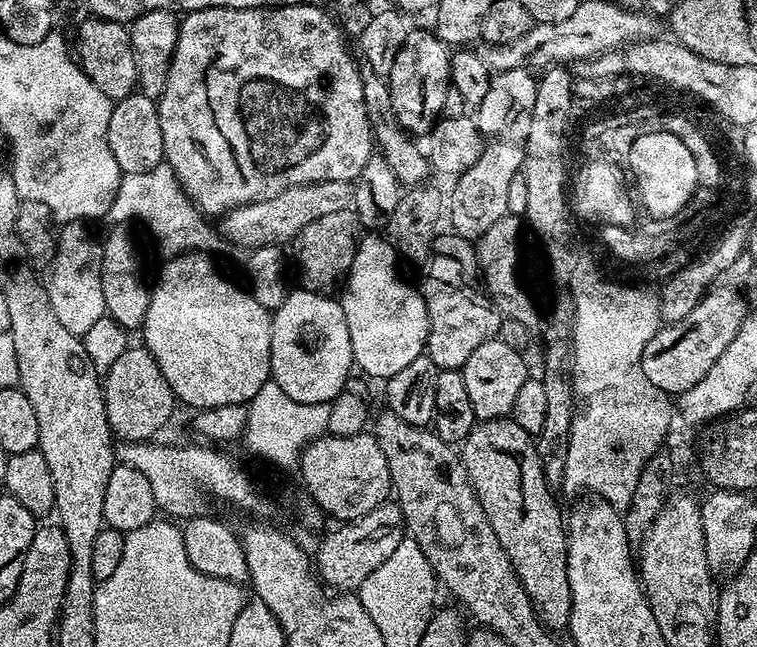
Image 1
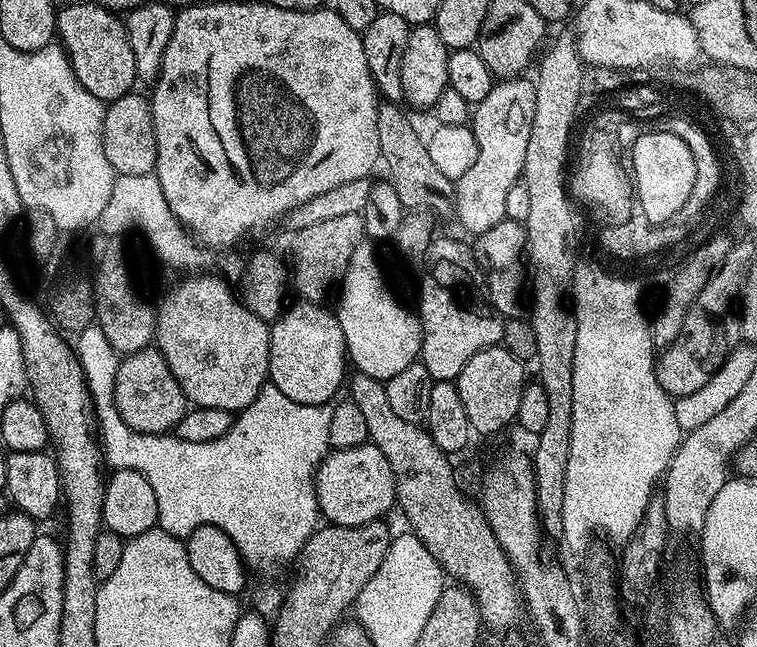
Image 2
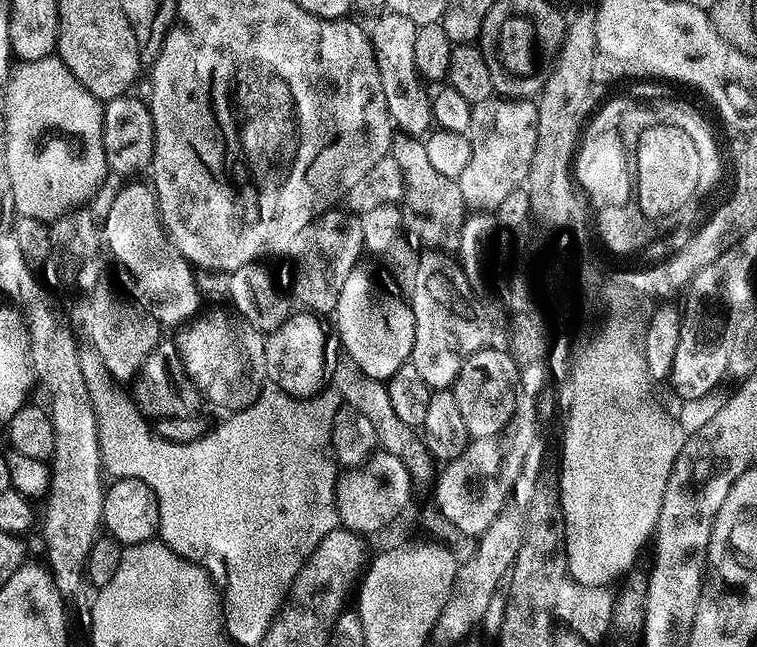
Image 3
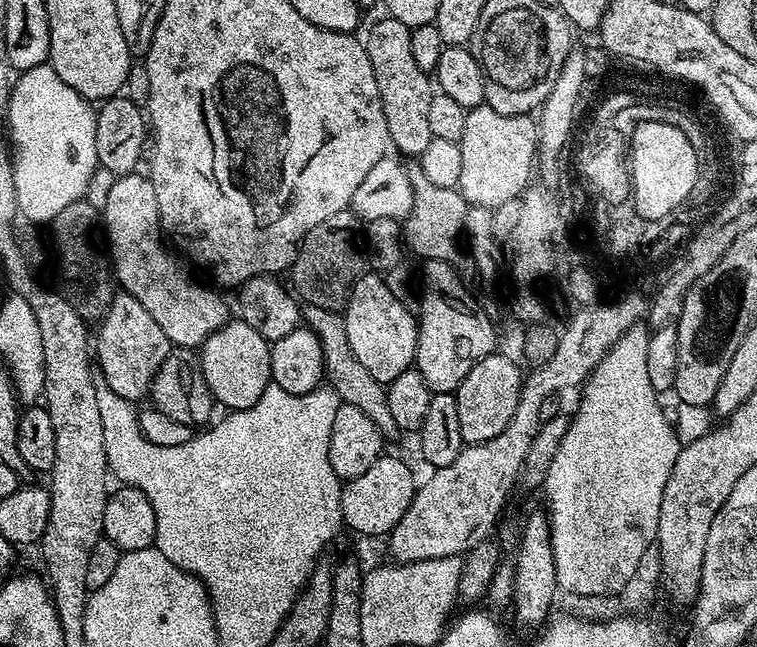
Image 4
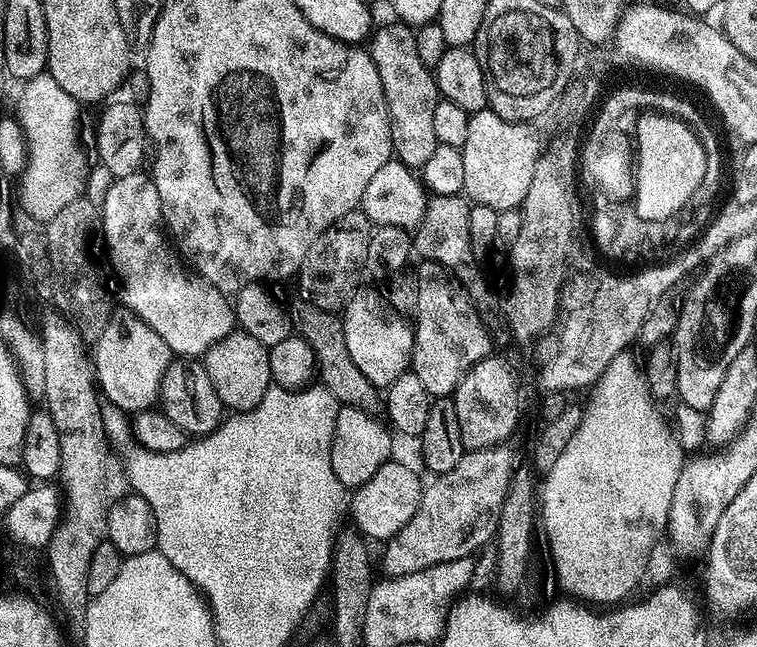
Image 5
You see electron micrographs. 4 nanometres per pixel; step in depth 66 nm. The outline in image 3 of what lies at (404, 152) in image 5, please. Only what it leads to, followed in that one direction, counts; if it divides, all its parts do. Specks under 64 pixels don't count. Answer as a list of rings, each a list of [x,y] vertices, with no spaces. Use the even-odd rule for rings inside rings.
[[[387,10],[371,21],[370,39],[374,52],[374,62],[378,64],[378,78],[382,78],[382,94],[386,94],[388,117],[393,125],[405,136],[423,137],[433,127],[432,101],[429,93],[424,93],[425,85],[416,71],[414,56],[414,34],[417,24]]]

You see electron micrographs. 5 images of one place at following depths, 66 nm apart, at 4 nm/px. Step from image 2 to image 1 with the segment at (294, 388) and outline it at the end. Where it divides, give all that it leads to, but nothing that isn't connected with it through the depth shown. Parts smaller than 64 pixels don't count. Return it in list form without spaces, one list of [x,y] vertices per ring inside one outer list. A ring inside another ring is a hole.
[[[300,286],[297,292],[289,291],[281,304],[272,312],[272,333],[270,334],[270,379],[294,402],[307,404],[331,404],[334,397],[345,391],[348,375],[354,372],[350,332],[346,326],[346,316],[340,306],[339,299],[322,292],[312,292]]]

